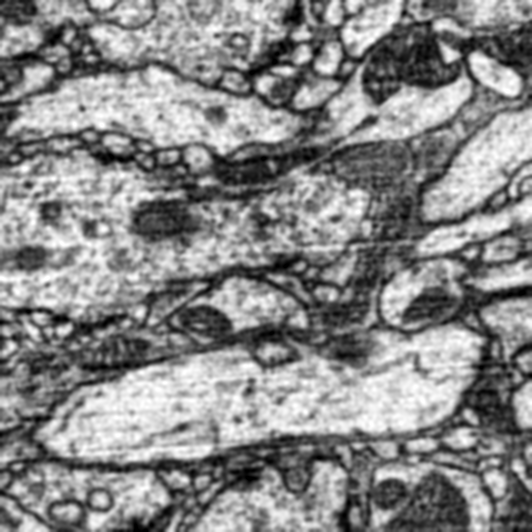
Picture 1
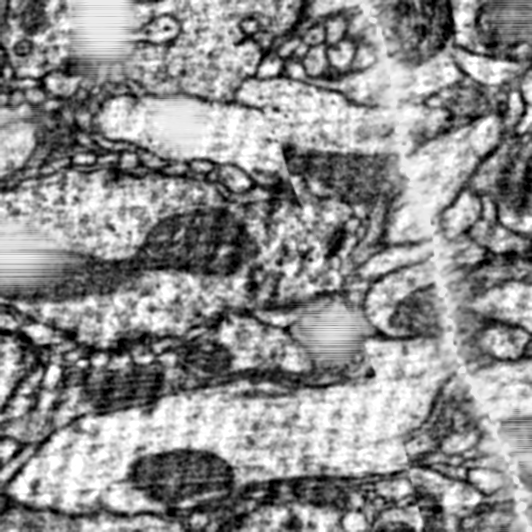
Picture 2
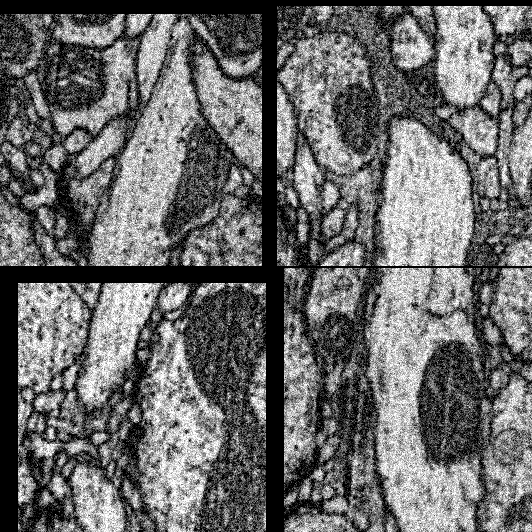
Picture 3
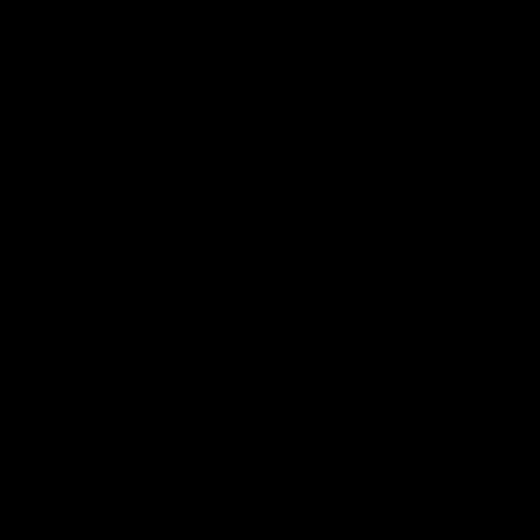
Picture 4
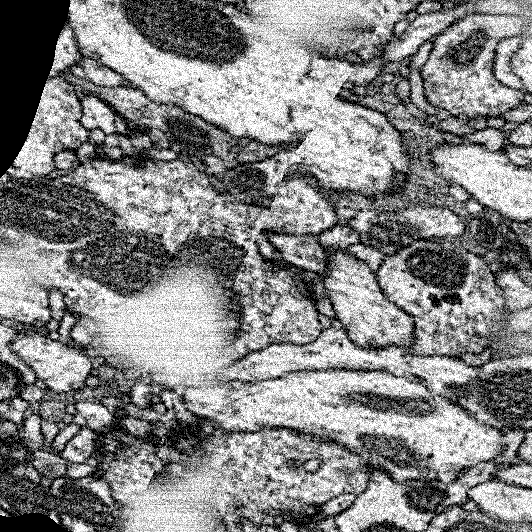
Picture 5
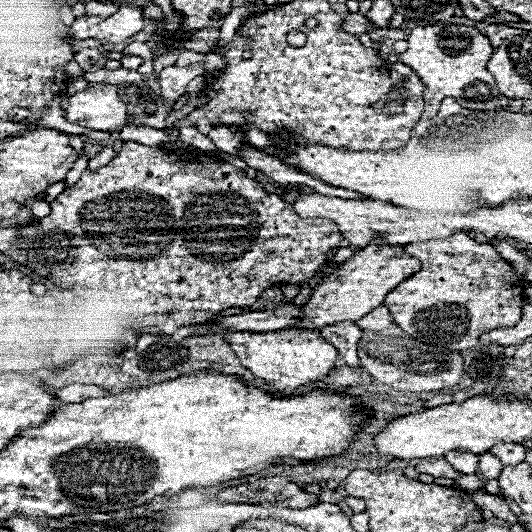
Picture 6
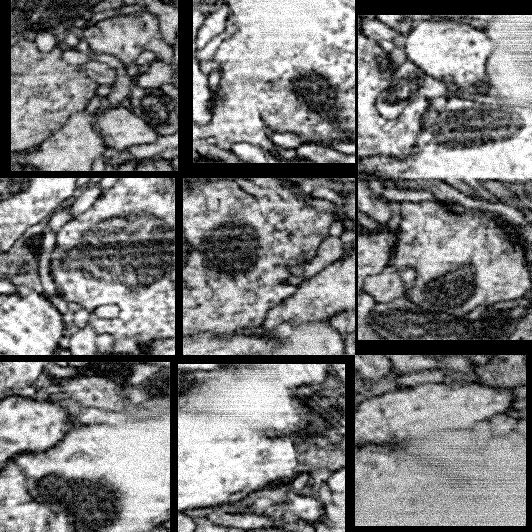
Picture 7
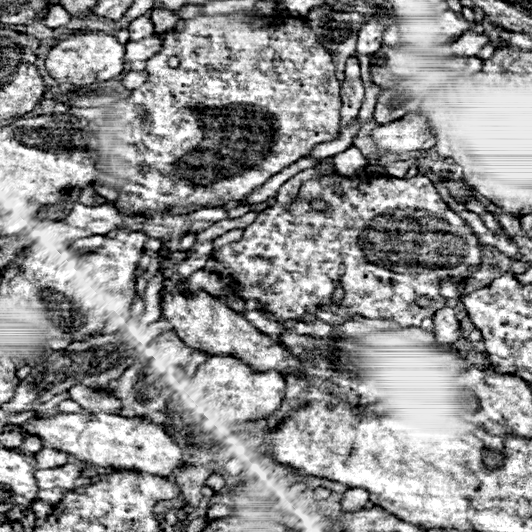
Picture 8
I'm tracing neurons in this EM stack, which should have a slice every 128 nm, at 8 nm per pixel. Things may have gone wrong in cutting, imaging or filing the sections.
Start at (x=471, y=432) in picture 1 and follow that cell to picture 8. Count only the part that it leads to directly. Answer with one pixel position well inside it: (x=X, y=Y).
(x=11, y=441)

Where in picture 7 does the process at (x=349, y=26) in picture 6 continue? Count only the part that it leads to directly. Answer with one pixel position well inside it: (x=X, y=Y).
(x=376, y=31)

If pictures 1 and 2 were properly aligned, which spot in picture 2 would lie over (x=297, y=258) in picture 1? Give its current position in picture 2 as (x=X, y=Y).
(x=293, y=296)

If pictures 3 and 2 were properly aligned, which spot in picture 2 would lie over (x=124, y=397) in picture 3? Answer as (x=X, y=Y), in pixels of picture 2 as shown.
(x=138, y=153)

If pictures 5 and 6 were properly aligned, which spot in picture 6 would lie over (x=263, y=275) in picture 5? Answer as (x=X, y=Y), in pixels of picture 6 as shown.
(x=270, y=275)

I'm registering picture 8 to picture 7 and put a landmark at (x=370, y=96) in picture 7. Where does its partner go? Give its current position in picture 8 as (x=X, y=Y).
(x=166, y=106)

